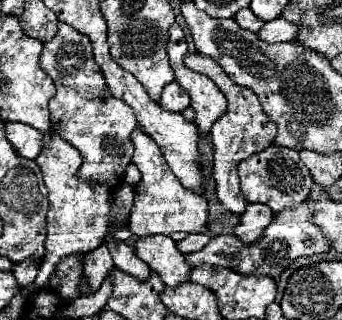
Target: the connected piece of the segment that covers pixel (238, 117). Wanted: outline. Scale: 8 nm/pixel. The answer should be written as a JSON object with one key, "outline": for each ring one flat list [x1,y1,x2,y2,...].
{"outline":[[188,53,186,55,186,67,190,67,192,71,198,71,198,73,210,77,218,85,218,89,224,93,224,97,228,99,228,111,210,129,212,139,214,139,214,181,216,181,218,201,228,211,232,211,236,215,242,215,242,211,246,209,248,201,242,197,236,165,242,159,246,159,246,157,250,157,250,155,266,149,268,145,272,145,278,127,274,127,274,123,270,123,270,119,266,119,266,113,262,111,262,105,260,105,258,97,248,87,236,85,222,71,222,67,216,61,212,61,210,57,204,57,200,53]]}

